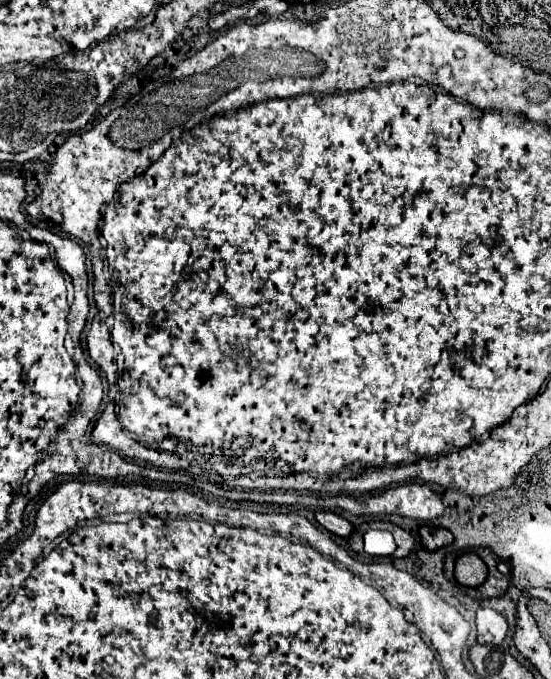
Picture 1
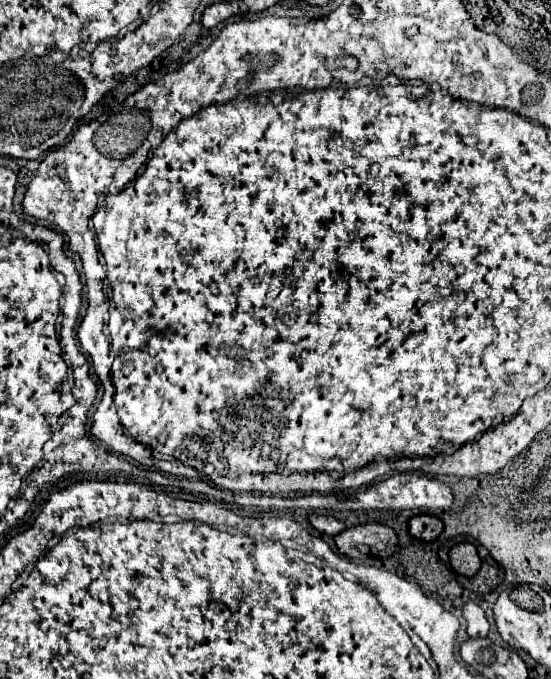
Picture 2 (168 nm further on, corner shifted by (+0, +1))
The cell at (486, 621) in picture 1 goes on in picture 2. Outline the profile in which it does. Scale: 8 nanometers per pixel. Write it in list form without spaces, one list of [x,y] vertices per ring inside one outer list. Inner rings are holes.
[[[475,602],[463,604],[463,616],[467,620],[467,634],[471,638],[485,638],[489,632],[489,622],[485,618],[485,612]]]

